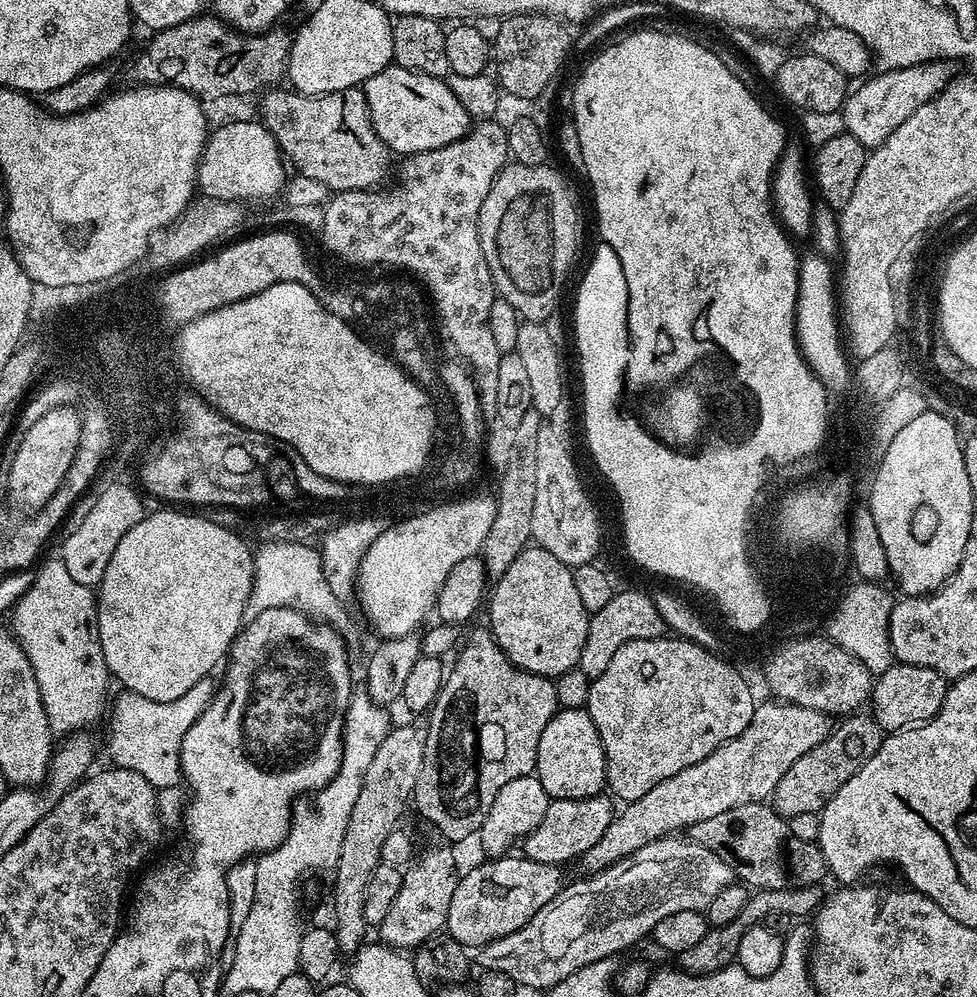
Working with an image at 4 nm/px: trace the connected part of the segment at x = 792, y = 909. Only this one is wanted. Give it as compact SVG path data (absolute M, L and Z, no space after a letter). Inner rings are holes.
M809 886L806 888L770 888L753 891L748 897L748 904L742 906L742 914L738 914L738 918L734 918L734 922L721 928L709 927L706 938L702 938L702 942L698 942L698 946L690 946L690 950L679 953L679 967L685 972L691 972L694 976L705 976L711 972L729 968L736 959L738 942L742 942L742 934L747 928L767 921L773 914L783 914L785 917L787 917L786 915L811 917L820 906L822 899L820 890L819 887Z

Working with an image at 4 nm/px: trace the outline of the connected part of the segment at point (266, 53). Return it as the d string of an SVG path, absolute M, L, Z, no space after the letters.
M201 14L195 20L187 20L178 26L170 26L169 28L161 28L155 33L156 36L144 48L144 53L133 62L128 68L128 76L133 85L138 84L170 84L174 88L181 88L194 96L199 96L201 101L209 102L208 100L220 100L223 96L236 96L239 92L256 92L267 89L269 86L276 86L281 83L282 77L286 72L286 65L288 62L288 49L292 47L292 36L289 33L278 32L279 30L269 31L263 35L241 35L235 28L231 28L215 15Z

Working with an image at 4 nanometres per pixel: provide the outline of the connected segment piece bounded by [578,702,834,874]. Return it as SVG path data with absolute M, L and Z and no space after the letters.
M757 703L750 718L750 726L746 726L742 734L727 740L721 748L714 749L706 758L702 758L702 762L694 766L686 766L686 770L678 770L674 778L666 778L666 782L658 782L658 786L654 786L654 790L649 790L647 794L642 794L642 798L625 803L621 807L624 809L621 812L619 809L613 815L610 826L606 826L606 834L602 834L602 838L598 838L598 842L594 842L594 846L590 846L586 854L579 856L578 865L580 864L581 870L584 871L581 873L595 874L606 870L617 864L619 860L624 860L630 854L642 850L642 846L679 833L681 831L679 828L691 829L693 825L703 822L706 818L714 818L722 814L722 810L734 810L734 806L767 801L778 786L782 774L786 774L786 770L790 770L790 766L794 766L794 762L802 758L802 754L814 750L814 746L825 740L834 727L833 721L828 721L831 720L829 713L797 704L771 703Z

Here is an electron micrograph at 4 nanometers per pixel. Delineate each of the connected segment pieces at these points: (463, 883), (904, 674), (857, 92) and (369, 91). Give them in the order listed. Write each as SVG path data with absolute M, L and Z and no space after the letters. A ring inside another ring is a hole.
M505 854L484 863L488 864L480 864L457 879L454 898L450 898L446 932L463 946L483 946L522 930L562 887L557 865L530 860L523 854Z
M894 662L884 673L875 677L870 697L870 715L885 733L919 726L934 719L938 710L942 710L949 683L949 677L938 674L938 670Z
M948 62L922 63L880 72L876 76L869 75L860 82L865 84L857 88L855 85L848 93L842 109L844 131L858 138L866 150L877 148L886 142L886 138L890 138L890 134L894 134L894 130L898 130L898 126L902 126L902 122L906 122L906 118L910 118L910 114L914 114L914 110L918 110L918 106L926 106L926 102L930 102L947 86L954 76L951 67L953 65Z
M389 66L365 80L362 91L374 130L381 142L393 153L411 154L436 150L450 142L462 139L474 123L474 117L466 110L466 106L462 106L462 102L454 98L448 83L439 76L427 76L421 72Z

